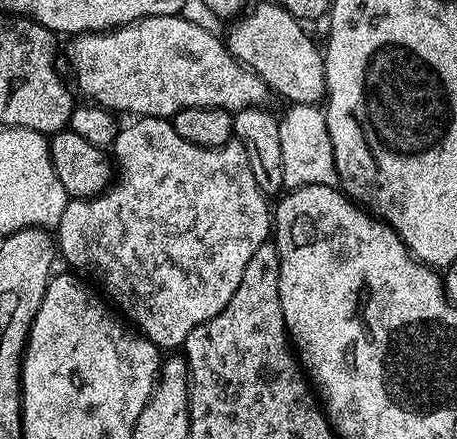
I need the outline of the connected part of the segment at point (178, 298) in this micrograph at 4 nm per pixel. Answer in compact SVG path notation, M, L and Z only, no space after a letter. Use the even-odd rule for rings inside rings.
M141 116L136 120L133 120L128 126L126 124L119 130L113 144L112 144L112 157L115 164L115 181L106 188L101 194L94 196L93 199L73 199L67 200L64 214L60 217L56 228L56 245L59 254L74 267L90 271L104 287L103 292L119 307L119 310L133 323L133 326L137 328L141 334L146 338L151 339L159 349L167 349L166 347L174 347L170 349L178 349L185 344L188 333L192 333L192 329L196 329L196 325L200 325L204 321L208 321L212 317L216 317L224 309L224 305L228 305L228 301L232 301L232 293L236 293L236 285L240 285L240 277L244 277L244 265L248 265L249 259L252 257L252 253L256 253L256 249L260 249L260 245L267 242L272 235L272 207L268 202L268 197L260 189L260 185L256 185L256 176L252 173L252 165L248 165L248 153L244 149L244 145L237 141L231 141L223 145L223 147L217 147L216 149L204 149L202 146L193 145L190 141L185 141L184 137L180 137L175 131L175 127L171 120L160 118L148 118Z

